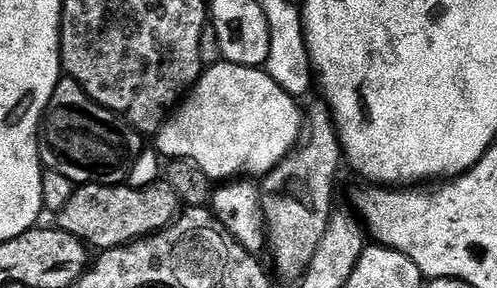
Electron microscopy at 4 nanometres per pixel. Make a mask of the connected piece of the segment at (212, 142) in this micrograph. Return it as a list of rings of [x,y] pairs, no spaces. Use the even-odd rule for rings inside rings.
[[[216,61],[212,68],[205,70],[194,86],[187,92],[186,98],[169,114],[167,121],[160,128],[154,139],[155,150],[159,151],[165,160],[188,160],[196,164],[208,175],[212,181],[232,181],[237,177],[263,177],[268,175],[276,166],[296,148],[296,142],[300,139],[300,131],[304,127],[305,112],[299,107],[297,100],[282,85],[278,85],[268,76],[267,70],[258,67],[243,67],[223,61]]]

